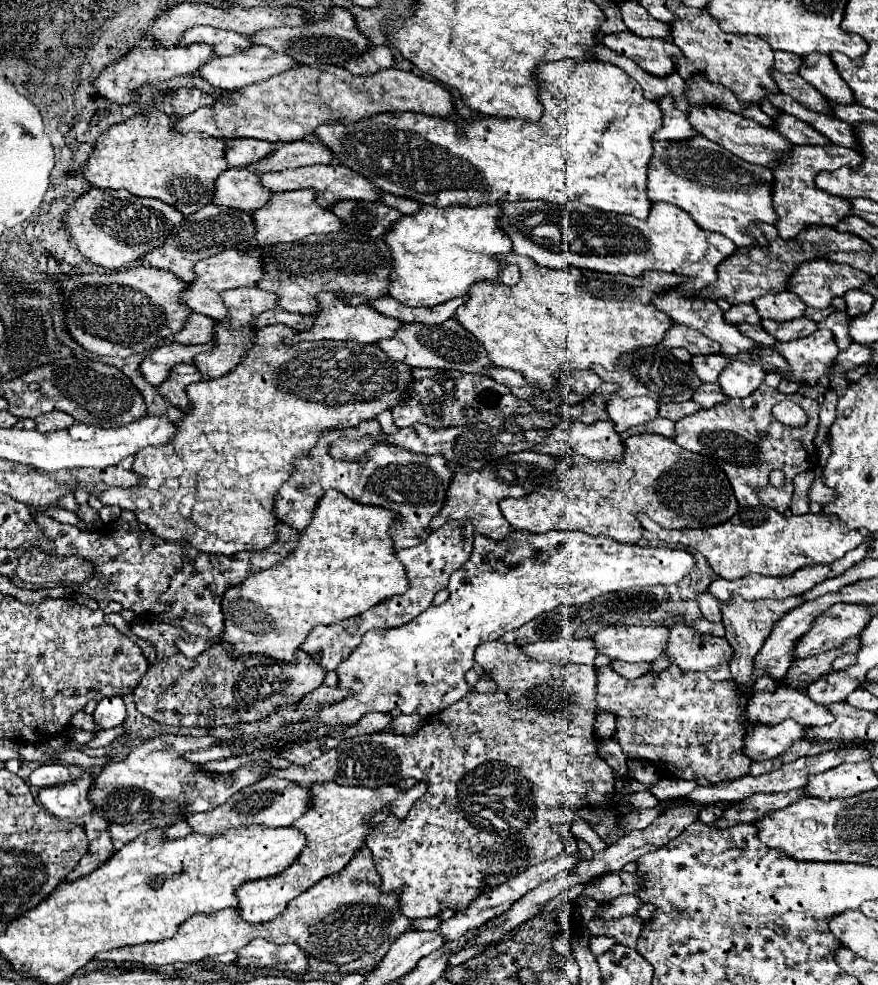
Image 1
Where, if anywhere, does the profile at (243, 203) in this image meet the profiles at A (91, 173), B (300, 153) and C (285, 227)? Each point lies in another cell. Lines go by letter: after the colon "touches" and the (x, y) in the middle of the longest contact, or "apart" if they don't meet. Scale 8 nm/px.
A: touches (214, 182)
B: touches (252, 171)
C: touches (262, 204)

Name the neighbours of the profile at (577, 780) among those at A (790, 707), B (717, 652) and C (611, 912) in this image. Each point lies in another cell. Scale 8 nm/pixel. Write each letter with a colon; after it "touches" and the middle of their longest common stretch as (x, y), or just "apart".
A: apart
B: apart
C: apart

